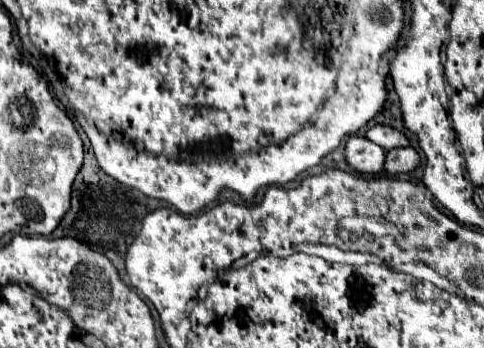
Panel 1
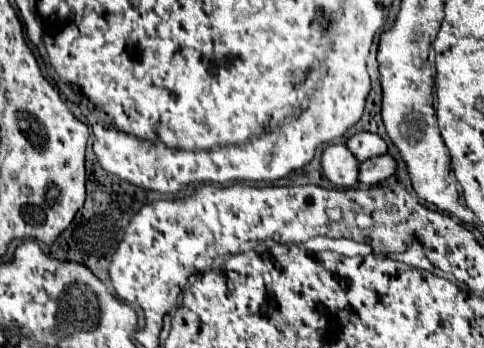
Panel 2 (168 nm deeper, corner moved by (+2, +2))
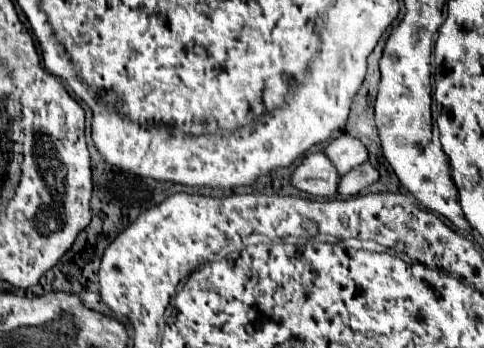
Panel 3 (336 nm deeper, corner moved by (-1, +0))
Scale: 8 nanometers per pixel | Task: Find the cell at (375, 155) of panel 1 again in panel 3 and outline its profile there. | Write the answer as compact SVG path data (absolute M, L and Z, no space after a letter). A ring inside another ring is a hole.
M310 153L294 169L290 183L308 195L314 197L336 197L340 175L336 175L334 165L322 153Z

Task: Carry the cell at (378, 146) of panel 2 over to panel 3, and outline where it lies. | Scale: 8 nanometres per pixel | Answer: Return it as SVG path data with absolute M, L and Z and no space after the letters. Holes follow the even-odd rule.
M340 135L330 141L330 145L324 149L324 155L328 155L340 175L346 175L352 167L358 167L368 159L366 147L350 135Z

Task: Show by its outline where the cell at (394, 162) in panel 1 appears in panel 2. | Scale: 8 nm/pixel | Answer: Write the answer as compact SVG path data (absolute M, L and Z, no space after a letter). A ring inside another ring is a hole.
M377 155L377 157L371 157L369 161L363 161L361 163L361 169L359 169L359 183L363 185L377 185L381 181L385 181L387 177L395 175L397 171L397 163L391 155Z

